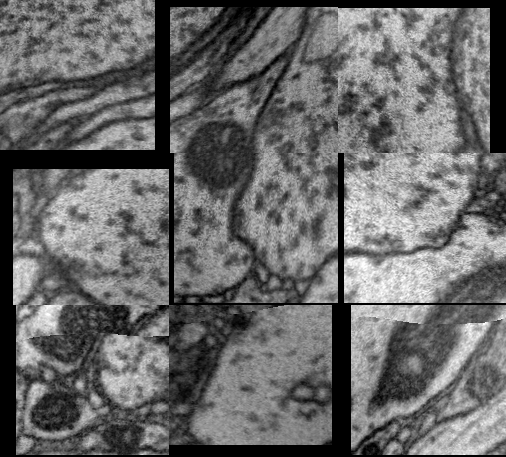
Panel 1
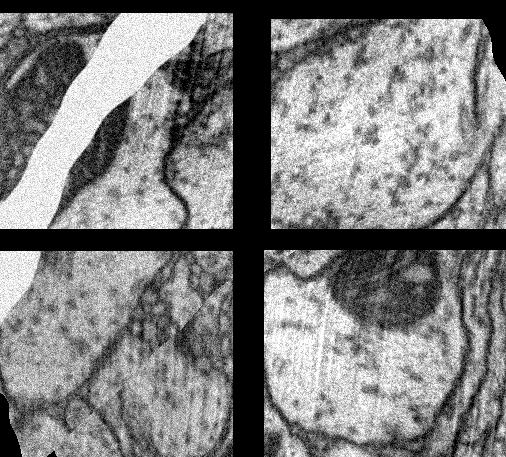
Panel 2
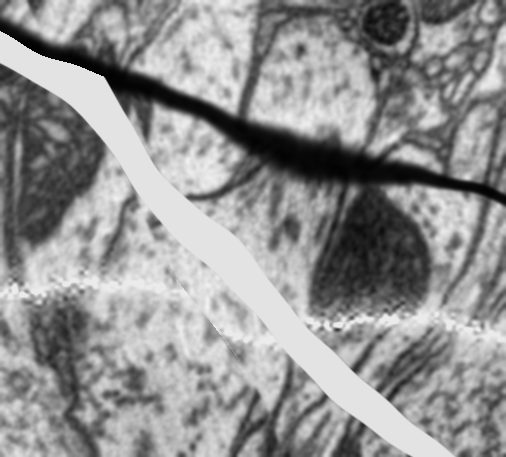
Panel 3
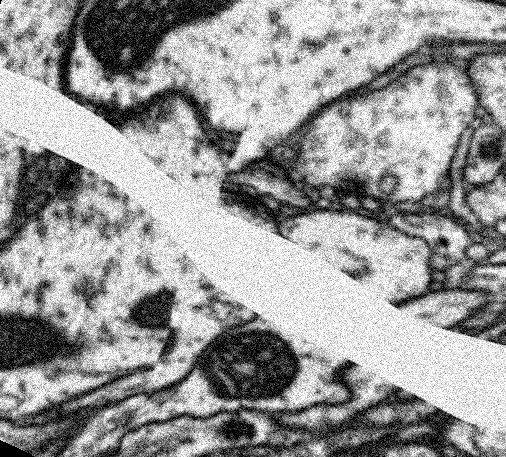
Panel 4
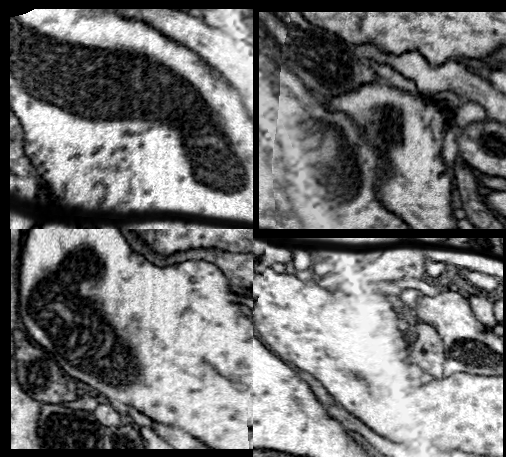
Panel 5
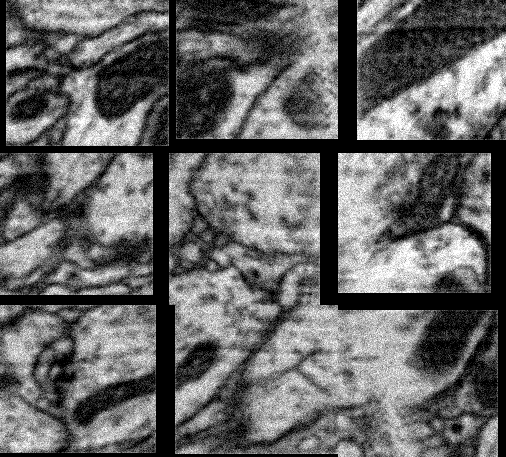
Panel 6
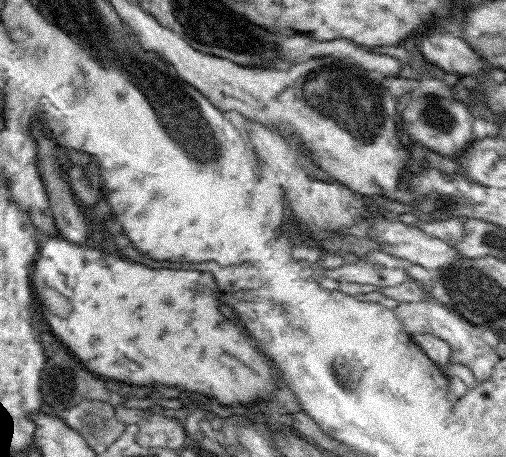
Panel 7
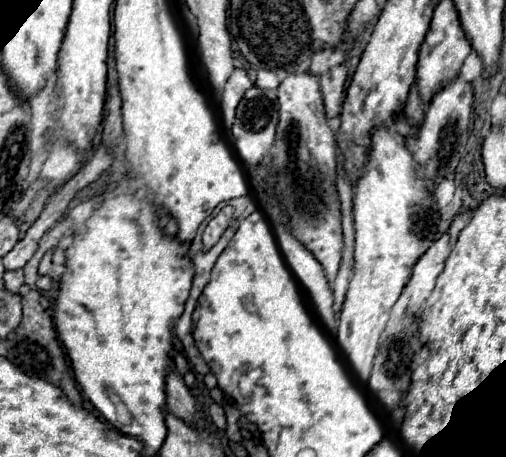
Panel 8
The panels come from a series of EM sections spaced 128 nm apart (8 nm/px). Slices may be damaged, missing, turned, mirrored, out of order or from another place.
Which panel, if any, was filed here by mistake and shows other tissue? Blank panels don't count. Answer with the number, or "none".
none

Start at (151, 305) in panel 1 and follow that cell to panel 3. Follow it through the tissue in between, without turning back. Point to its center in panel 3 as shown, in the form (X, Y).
(408, 106)

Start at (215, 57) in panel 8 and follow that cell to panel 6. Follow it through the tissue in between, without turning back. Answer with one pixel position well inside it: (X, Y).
(11, 353)

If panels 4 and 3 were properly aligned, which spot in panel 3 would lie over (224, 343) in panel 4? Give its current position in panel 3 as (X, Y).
(326, 296)

